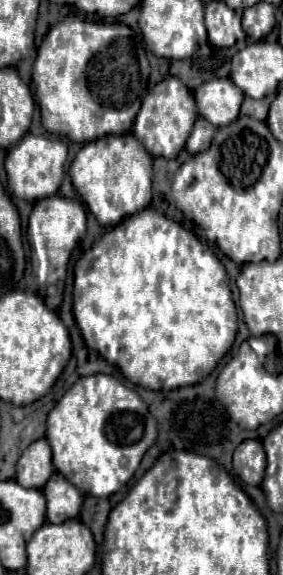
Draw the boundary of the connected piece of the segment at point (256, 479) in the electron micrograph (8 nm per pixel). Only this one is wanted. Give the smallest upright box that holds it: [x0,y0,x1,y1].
[234,439,266,485]

